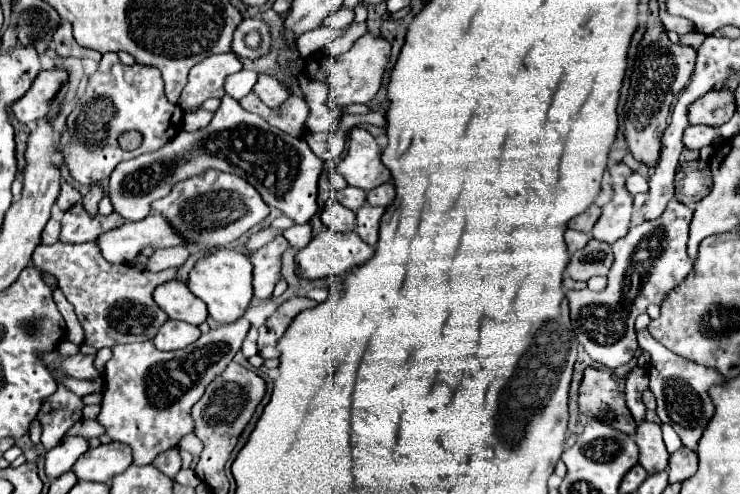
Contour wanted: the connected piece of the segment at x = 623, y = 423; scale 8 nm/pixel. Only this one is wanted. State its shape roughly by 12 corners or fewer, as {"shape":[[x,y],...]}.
{"shape":[[586,367],[578,405],[582,415],[626,435],[636,423],[626,407],[624,379]]}

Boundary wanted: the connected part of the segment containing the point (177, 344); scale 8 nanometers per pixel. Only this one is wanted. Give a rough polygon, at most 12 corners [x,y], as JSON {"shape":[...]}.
{"shape":[[168,319],[154,345],[184,349],[200,339],[200,329]]}

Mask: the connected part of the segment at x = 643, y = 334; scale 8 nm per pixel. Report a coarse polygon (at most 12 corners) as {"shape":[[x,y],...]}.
{"shape":[[648,329],[650,389],[660,421],[686,447],[696,445],[714,413],[714,369],[672,353]]}

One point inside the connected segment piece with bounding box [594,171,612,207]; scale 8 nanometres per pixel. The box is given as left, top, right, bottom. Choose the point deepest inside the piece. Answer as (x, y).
(603, 197)

